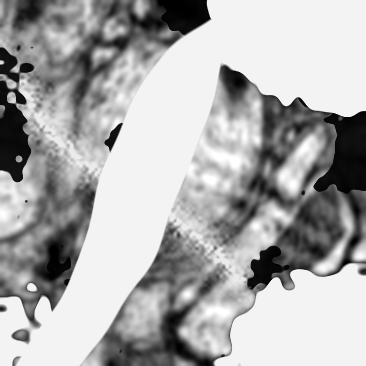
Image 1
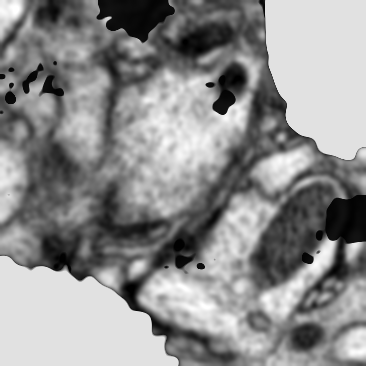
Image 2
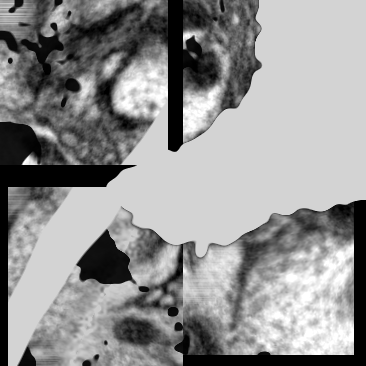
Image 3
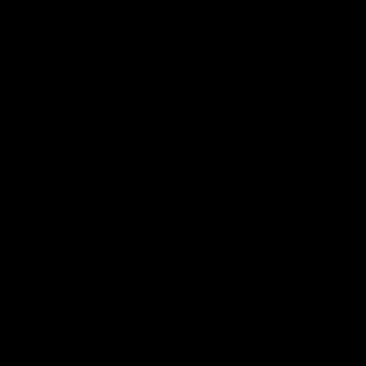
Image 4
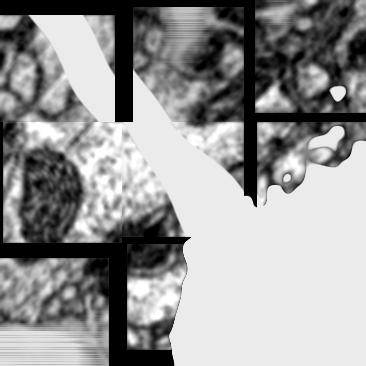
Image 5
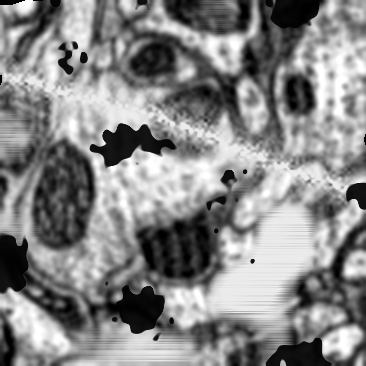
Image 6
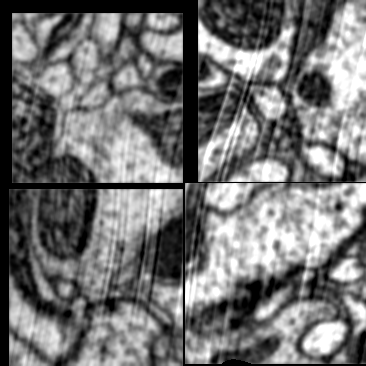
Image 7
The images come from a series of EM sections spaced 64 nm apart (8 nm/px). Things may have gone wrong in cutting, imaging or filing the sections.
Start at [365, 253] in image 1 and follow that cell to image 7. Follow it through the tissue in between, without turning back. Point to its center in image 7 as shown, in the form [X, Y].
[347, 270]

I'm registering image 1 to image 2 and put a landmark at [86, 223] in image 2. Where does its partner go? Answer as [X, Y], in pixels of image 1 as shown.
[79, 220]

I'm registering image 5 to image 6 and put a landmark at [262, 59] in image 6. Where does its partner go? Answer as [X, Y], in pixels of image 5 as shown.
[322, 27]

